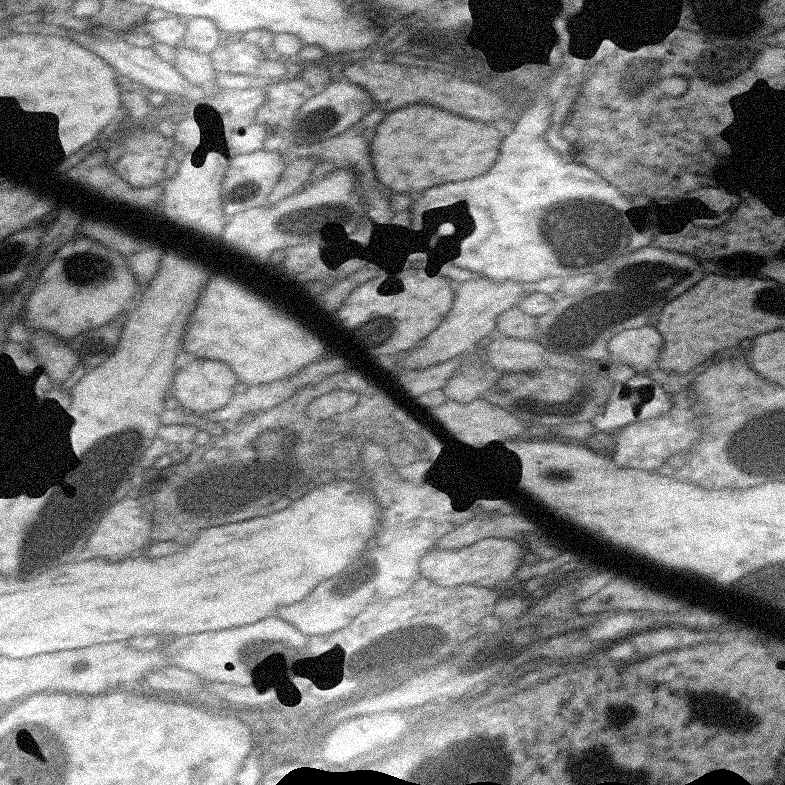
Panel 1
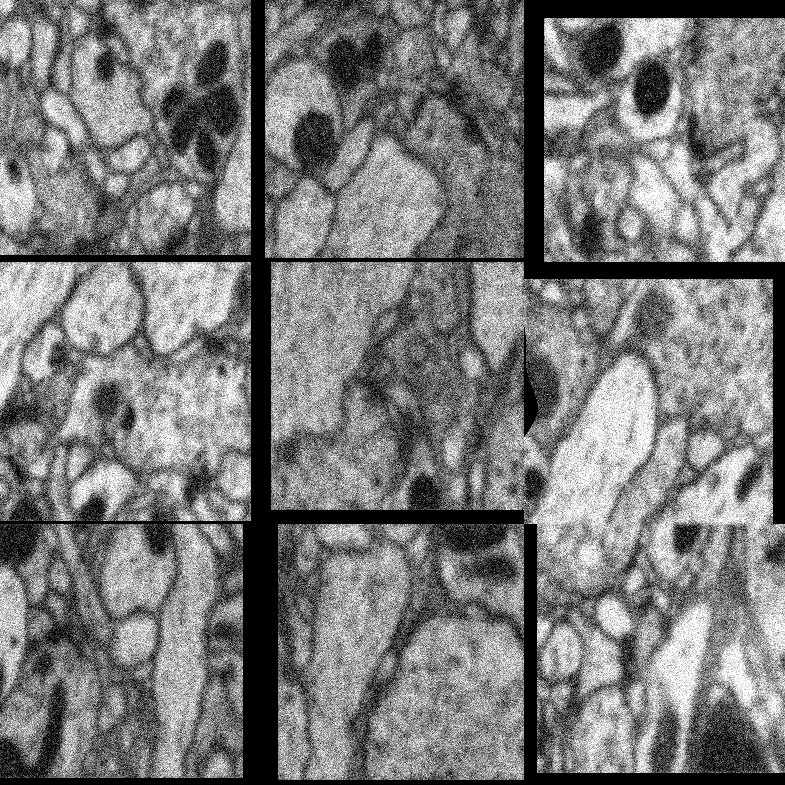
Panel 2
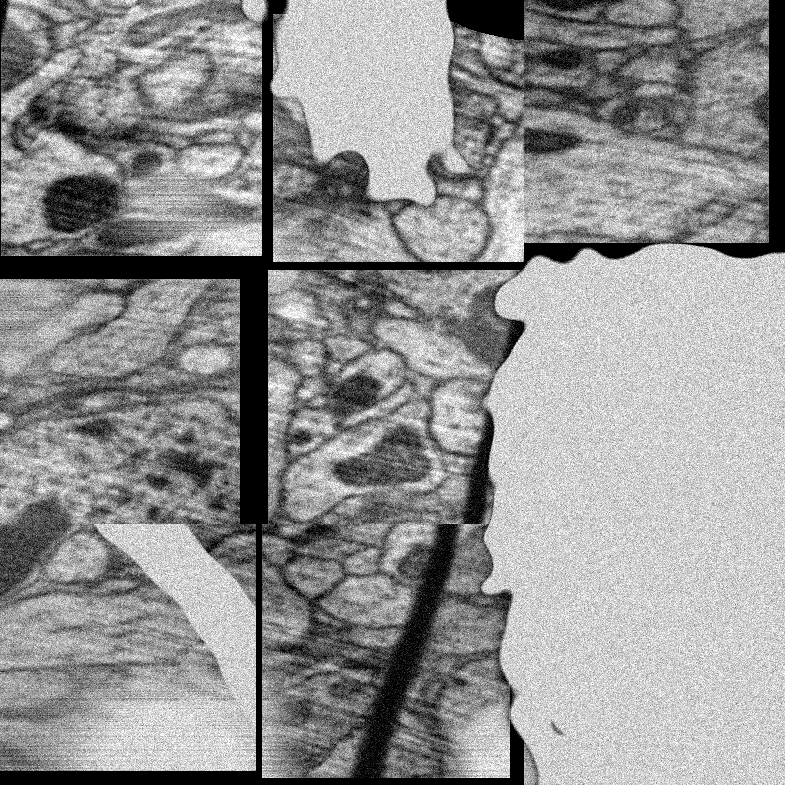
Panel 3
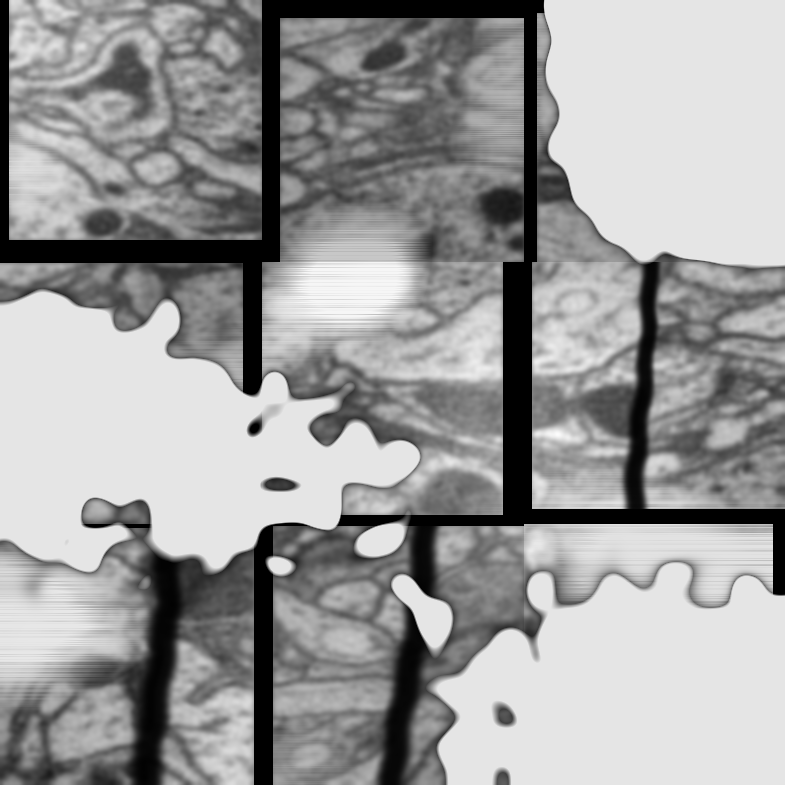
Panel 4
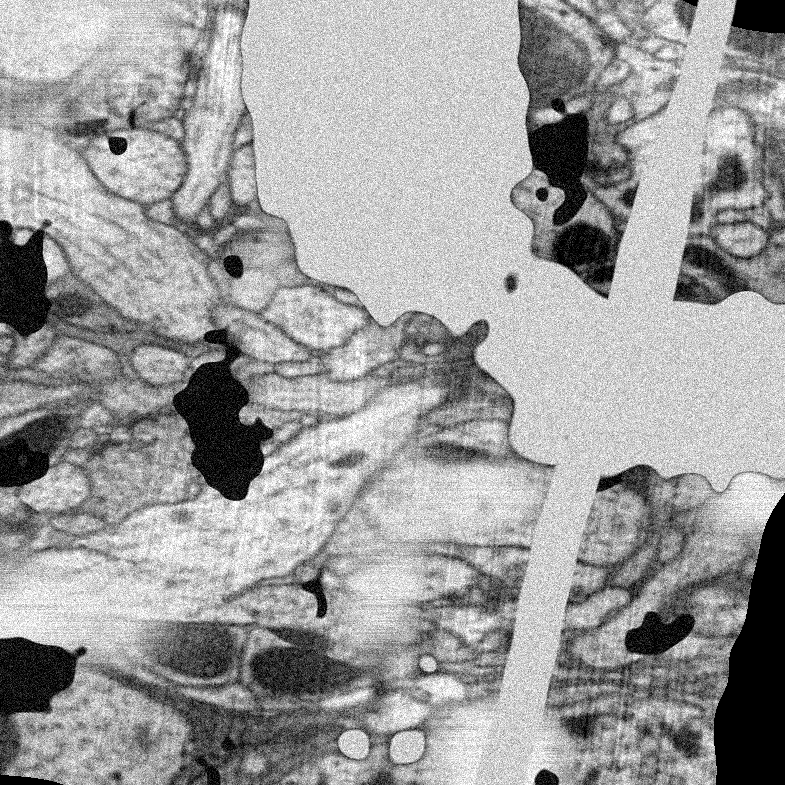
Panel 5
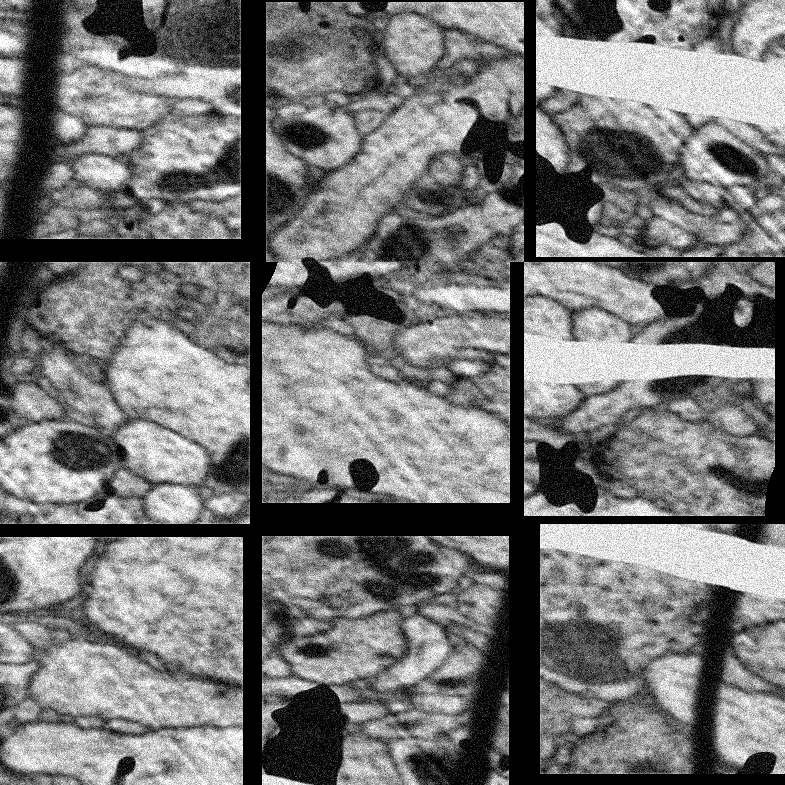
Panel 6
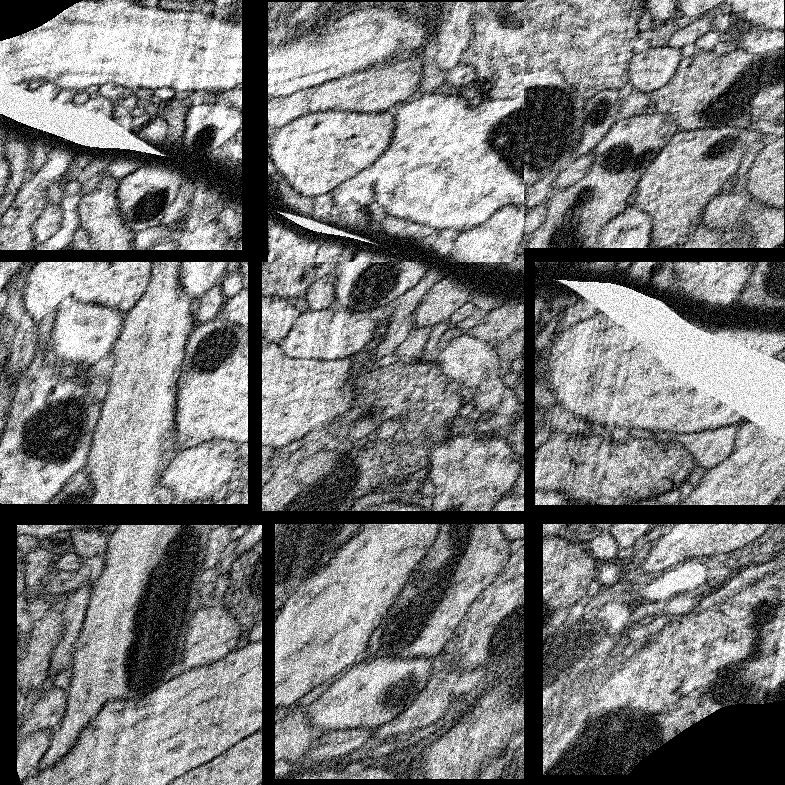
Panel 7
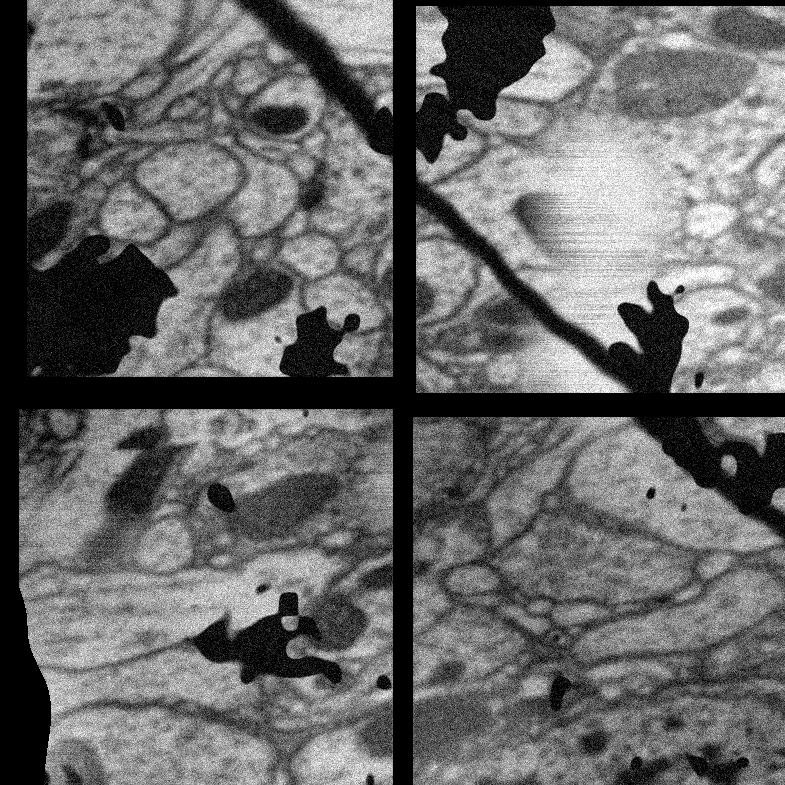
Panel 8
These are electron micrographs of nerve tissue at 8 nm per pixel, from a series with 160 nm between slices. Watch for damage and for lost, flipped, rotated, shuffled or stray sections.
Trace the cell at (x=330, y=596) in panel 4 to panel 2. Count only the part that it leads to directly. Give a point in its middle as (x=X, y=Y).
(x=238, y=476)

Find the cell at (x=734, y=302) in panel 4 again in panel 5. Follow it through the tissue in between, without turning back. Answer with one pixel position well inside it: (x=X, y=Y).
(x=353, y=535)

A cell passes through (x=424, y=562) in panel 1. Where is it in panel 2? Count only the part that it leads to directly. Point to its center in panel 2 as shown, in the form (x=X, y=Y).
(x=561, y=657)

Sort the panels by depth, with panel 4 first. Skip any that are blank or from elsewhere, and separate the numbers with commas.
4, 5, 3, 1, 7, 8, 6, 2

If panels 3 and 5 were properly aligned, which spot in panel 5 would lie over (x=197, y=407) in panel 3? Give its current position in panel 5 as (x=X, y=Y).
(x=674, y=713)

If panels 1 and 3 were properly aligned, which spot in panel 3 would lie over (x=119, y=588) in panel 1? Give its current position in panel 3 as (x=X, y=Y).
(x=83, y=614)

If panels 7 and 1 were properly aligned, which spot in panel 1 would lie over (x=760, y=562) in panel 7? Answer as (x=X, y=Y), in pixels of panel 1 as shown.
(x=678, y=634)

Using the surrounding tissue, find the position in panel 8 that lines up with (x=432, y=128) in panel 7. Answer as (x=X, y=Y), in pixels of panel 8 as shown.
(x=522, y=175)

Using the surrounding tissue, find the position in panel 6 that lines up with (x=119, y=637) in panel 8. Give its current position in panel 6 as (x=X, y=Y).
(x=208, y=746)

